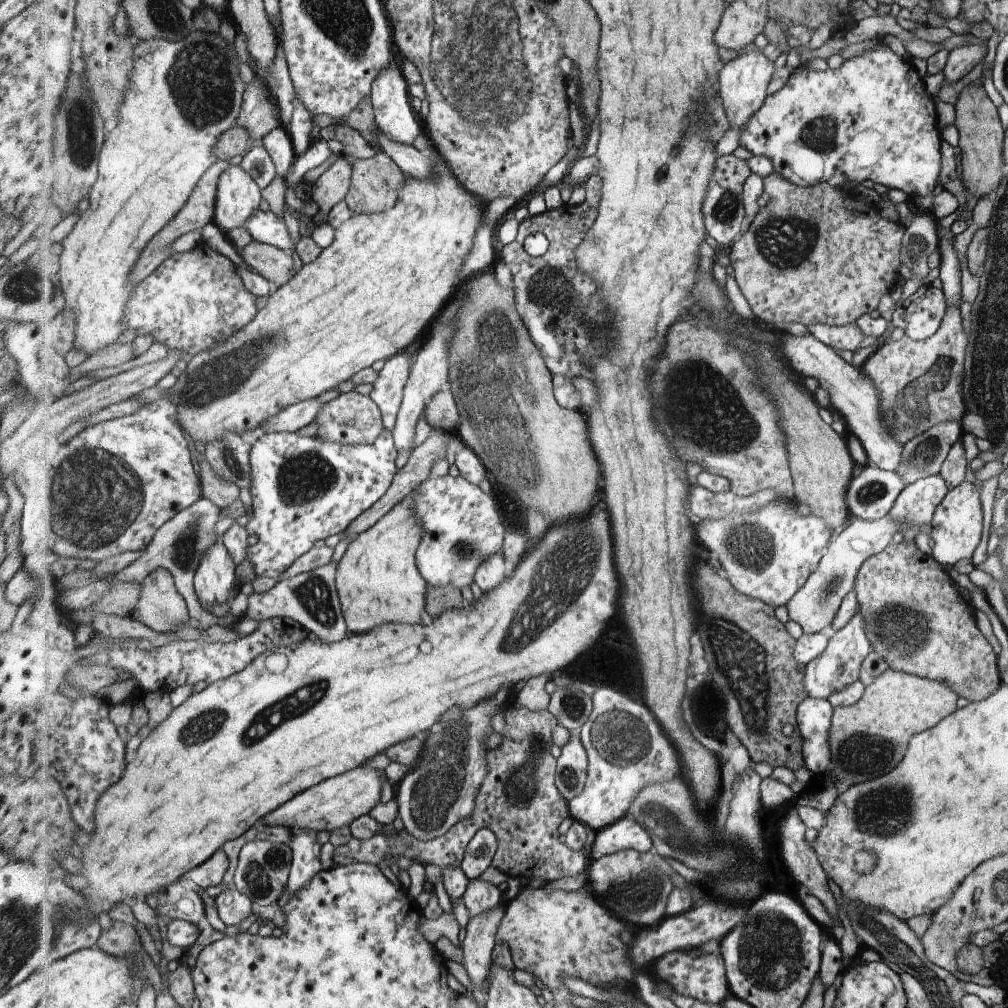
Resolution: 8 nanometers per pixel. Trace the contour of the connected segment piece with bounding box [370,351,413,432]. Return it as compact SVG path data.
M405 351L385 361L370 395L381 410L385 428L391 432L396 426L412 364L413 357Z

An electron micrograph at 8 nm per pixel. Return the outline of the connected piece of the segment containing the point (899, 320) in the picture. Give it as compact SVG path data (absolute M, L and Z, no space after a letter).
M927 284L905 298L889 317L892 326L902 329L906 339L921 341L937 331L945 308L942 291Z

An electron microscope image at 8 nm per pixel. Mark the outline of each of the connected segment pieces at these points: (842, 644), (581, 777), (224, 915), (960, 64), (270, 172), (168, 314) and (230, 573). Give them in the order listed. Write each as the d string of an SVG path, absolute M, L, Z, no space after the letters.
M859 609L856 616L830 638L825 652L806 666L804 684L808 695L817 699L829 699L835 692L857 683L863 665L872 651L874 647L868 638L865 616Z
M573 733L560 750L556 784L569 802L584 792L588 780L588 755L579 733Z
M237 888L221 891L215 900L220 919L227 926L237 926L253 912L253 900Z
M986 44L963 45L948 52L945 67L942 70L943 80L951 84L961 79L986 54L985 50Z
M262 143L245 153L238 163L245 172L251 174L261 189L267 188L275 180L276 165Z
M202 242L189 252L175 253L141 281L128 303L128 328L153 333L167 350L177 349L193 358L241 331L257 315L257 298L245 289L238 268Z
M222 539L217 540L205 554L205 558L201 560L199 568L195 571L195 588L198 594L198 599L202 606L205 604L223 604L230 603L235 597L235 584L240 582L236 570L239 566L236 564L235 558L229 552L227 546Z

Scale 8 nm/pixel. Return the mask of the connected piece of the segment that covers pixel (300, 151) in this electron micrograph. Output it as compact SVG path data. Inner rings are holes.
M297 96L291 103L294 106L294 113L292 114L292 122L288 132L292 139L295 153L301 156L312 147L315 141L311 138L314 114L310 113L305 104Z

